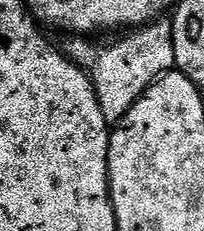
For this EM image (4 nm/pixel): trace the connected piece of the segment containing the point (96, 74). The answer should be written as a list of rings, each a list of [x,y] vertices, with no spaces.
[[[162,18],[118,35],[110,44],[96,44],[93,38],[69,38],[63,51],[73,63],[84,68],[93,84],[95,98],[99,98],[99,110],[111,126],[121,119],[139,102],[139,98],[150,86],[175,68],[175,46],[173,45],[172,19]]]

